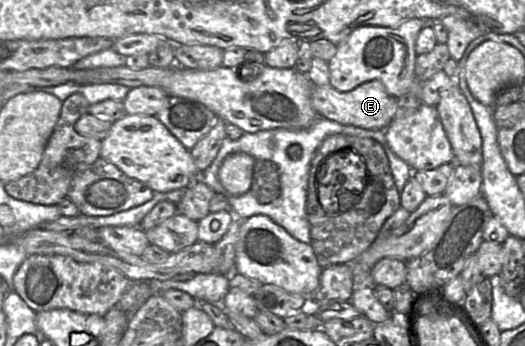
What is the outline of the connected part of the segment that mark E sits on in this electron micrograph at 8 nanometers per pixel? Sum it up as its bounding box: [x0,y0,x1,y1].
[311,80,397,130]

